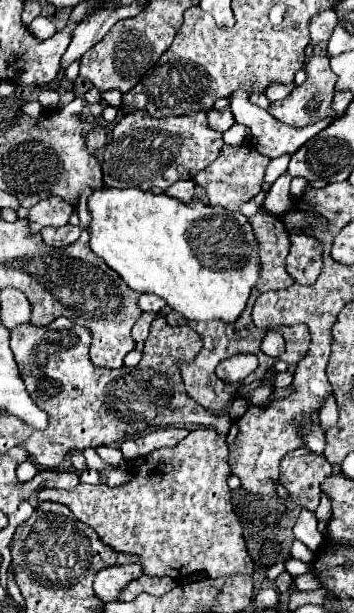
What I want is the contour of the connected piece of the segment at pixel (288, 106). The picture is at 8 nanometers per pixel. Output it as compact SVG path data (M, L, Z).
M314 55L308 65L306 65L306 81L302 85L308 85L308 89L299 87L299 91L308 91L308 99L304 97L296 97L296 87L294 91L282 99L282 101L276 101L268 107L268 113L272 117L276 117L278 121L290 125L290 127L306 127L310 123L316 123L320 119L326 117L336 117L337 113L332 108L332 102L334 98L334 85L336 85L336 75L334 71L330 71L330 59L328 57L320 57L320 55Z

